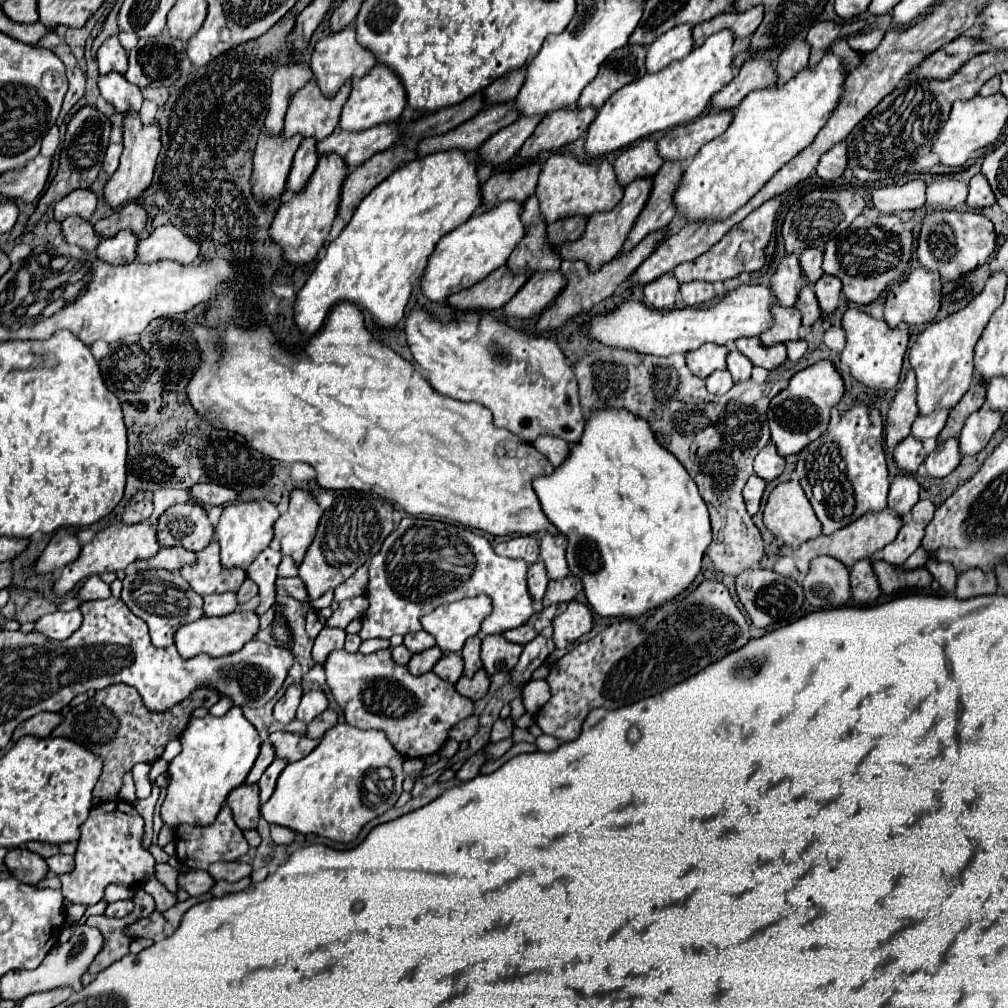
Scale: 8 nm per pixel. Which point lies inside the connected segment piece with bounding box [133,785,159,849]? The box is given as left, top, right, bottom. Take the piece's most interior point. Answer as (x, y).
(144, 807)

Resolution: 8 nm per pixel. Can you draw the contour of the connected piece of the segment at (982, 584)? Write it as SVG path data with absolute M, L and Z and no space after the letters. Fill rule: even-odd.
M971 569L969 573L961 573L957 577L957 587L955 587L957 599L971 599L991 593L997 593L995 573L981 573L979 569Z

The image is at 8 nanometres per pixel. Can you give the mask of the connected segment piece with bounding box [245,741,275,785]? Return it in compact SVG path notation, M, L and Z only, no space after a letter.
M265 741L263 745L261 745L261 753L259 753L259 757L257 757L257 761L255 761L255 765L253 765L253 769L249 771L249 775L247 775L247 781L245 783L257 783L259 781L259 777L263 775L263 771L271 765L271 761L275 759L275 753L273 753L273 747L271 747L271 743L269 741Z

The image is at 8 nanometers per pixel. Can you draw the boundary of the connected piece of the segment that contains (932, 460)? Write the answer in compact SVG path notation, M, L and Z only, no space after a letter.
M949 439L943 445L935 447L935 451L929 453L929 457L925 459L925 469L929 477L941 479L947 477L961 461L961 453L959 453L959 443L957 439Z

